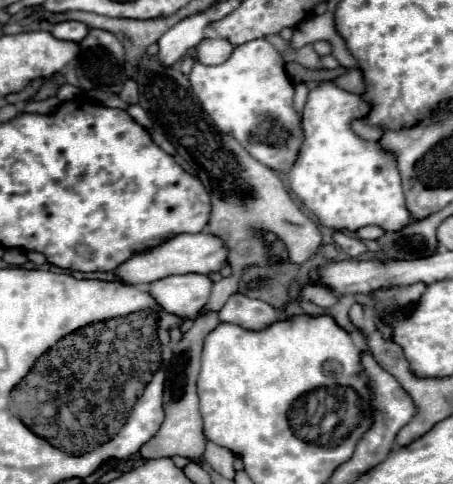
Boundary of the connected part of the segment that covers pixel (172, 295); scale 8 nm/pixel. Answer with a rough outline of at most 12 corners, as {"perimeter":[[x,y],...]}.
{"perimeter":[[204,274],[162,278],[148,294],[170,314],[192,318],[192,284]]}

